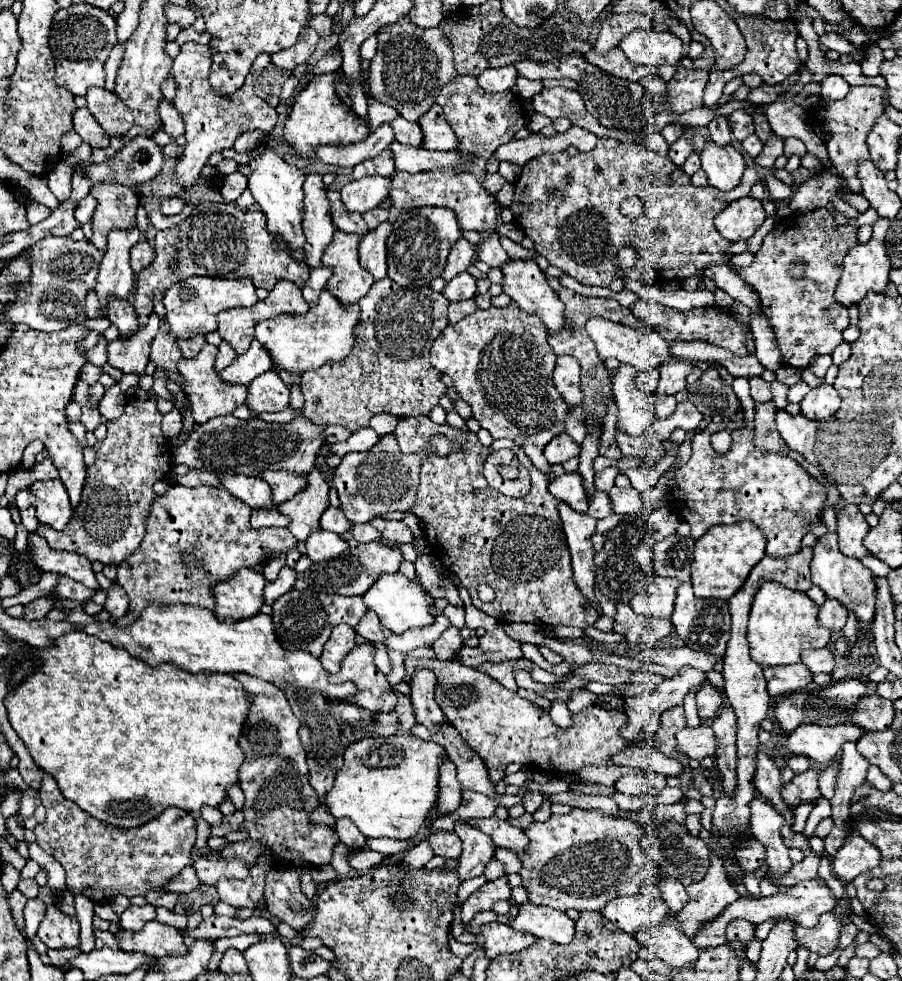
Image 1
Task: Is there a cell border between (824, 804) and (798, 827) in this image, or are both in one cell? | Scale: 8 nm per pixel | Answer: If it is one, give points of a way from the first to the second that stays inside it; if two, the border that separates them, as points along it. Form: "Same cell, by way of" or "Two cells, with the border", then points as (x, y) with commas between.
Two cells, with the border (803, 834), (804, 829), (806, 828), (806, 821), (808, 820), (809, 814), (812, 812), (812, 809), (814, 808), (814, 804)

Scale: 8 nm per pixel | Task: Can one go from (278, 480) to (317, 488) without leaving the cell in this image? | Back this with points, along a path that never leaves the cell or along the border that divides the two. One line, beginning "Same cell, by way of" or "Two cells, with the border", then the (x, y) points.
Two cells, with the border (277, 507), (304, 489), (307, 485), (305, 476)

